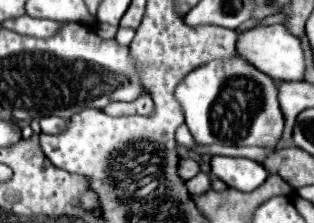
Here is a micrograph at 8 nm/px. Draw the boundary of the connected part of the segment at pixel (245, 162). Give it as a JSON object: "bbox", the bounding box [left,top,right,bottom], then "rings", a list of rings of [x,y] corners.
{"bbox":[210,156,268,192],"rings":[[[212,156],[210,166],[214,176],[218,176],[230,188],[236,188],[242,192],[252,192],[268,178],[268,172],[264,170],[264,166],[248,158]]]}

